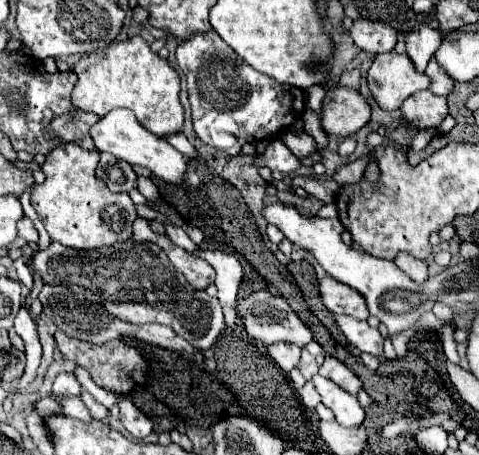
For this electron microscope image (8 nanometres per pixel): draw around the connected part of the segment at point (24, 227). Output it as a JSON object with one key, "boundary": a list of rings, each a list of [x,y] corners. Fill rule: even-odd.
{"boundary":[[[23,217],[17,223],[17,229],[19,229],[19,235],[29,243],[29,245],[33,245],[35,247],[35,243],[37,243],[37,229],[35,229],[35,225],[33,225],[33,221],[29,219],[29,217]]]}

